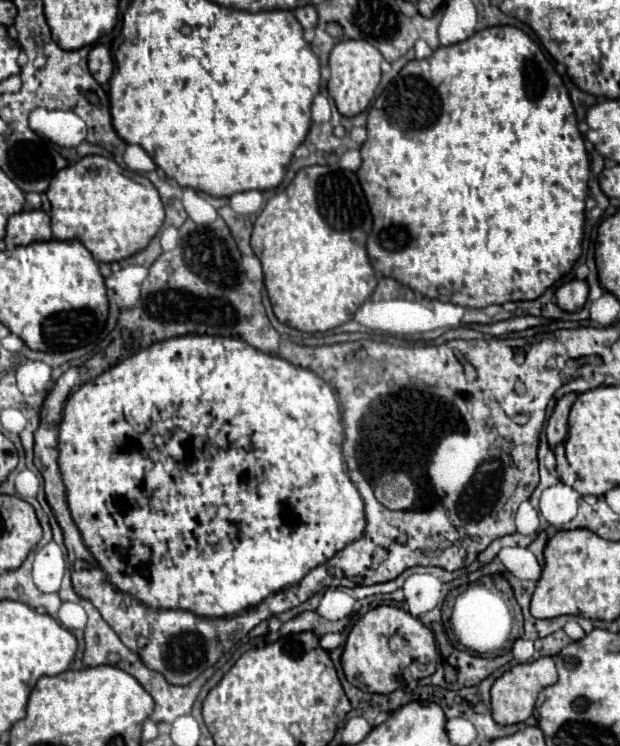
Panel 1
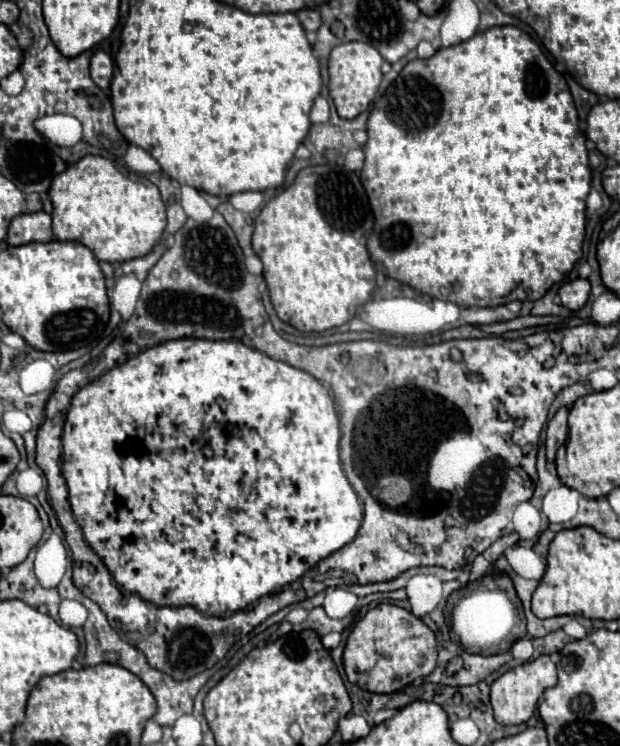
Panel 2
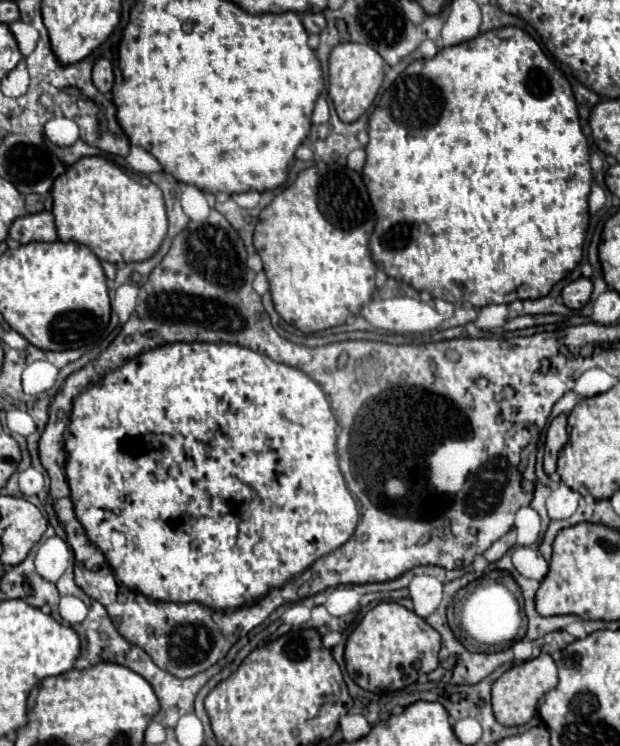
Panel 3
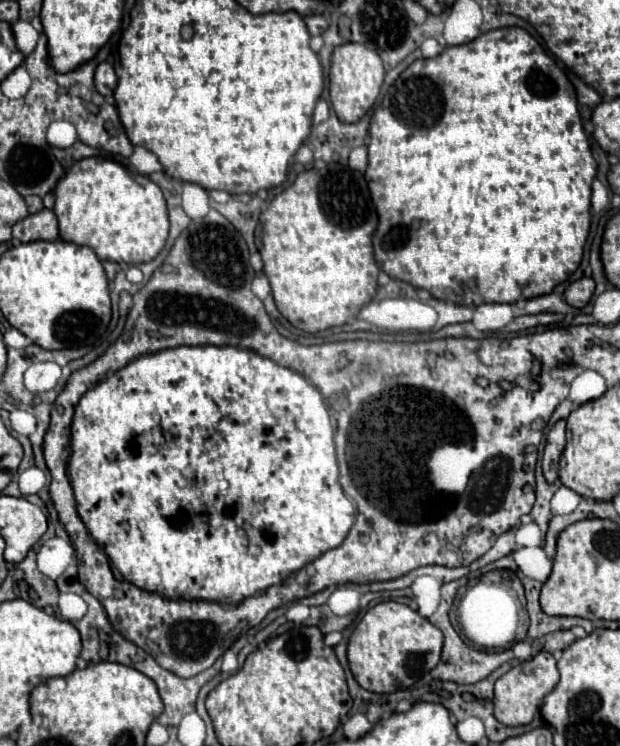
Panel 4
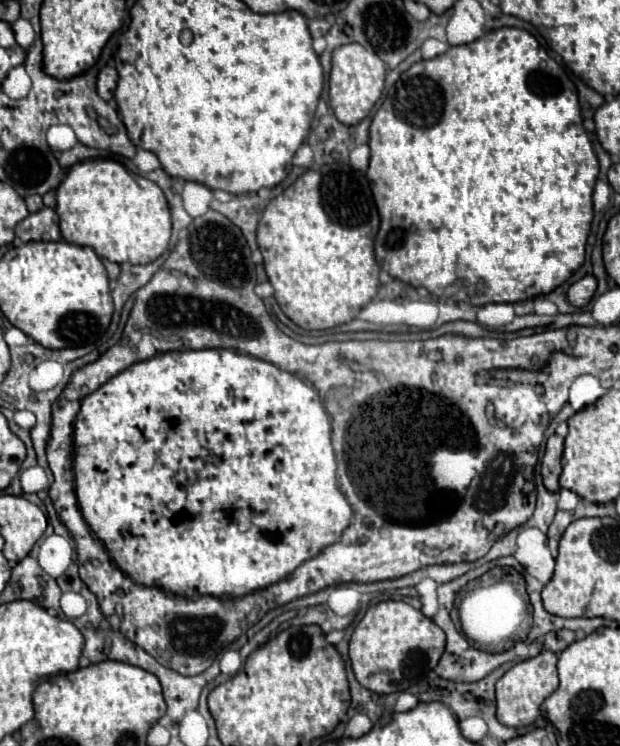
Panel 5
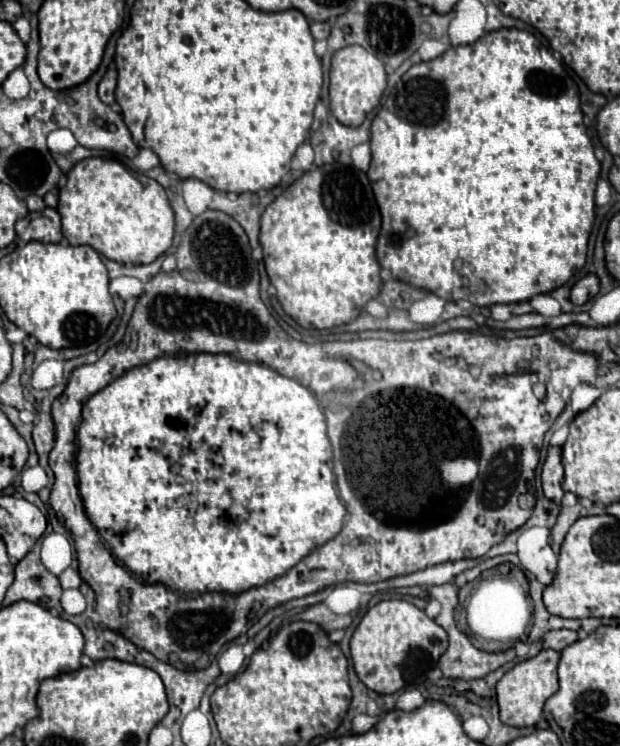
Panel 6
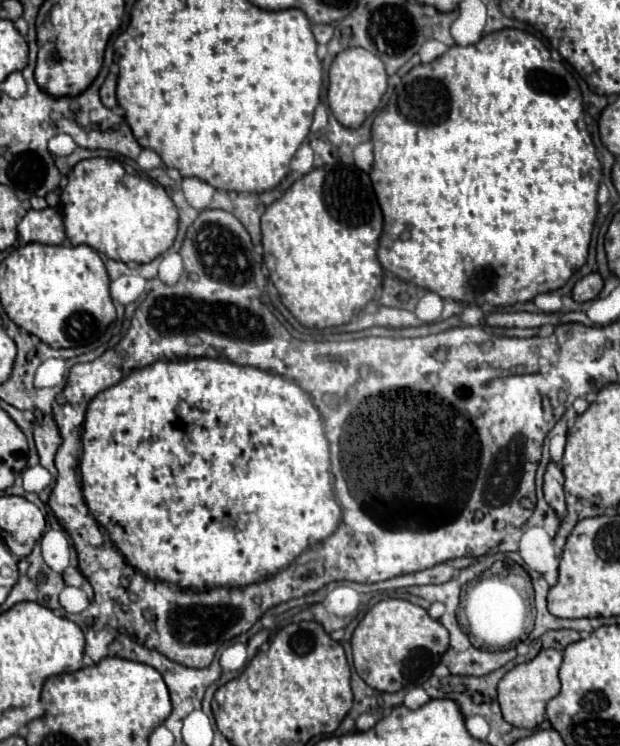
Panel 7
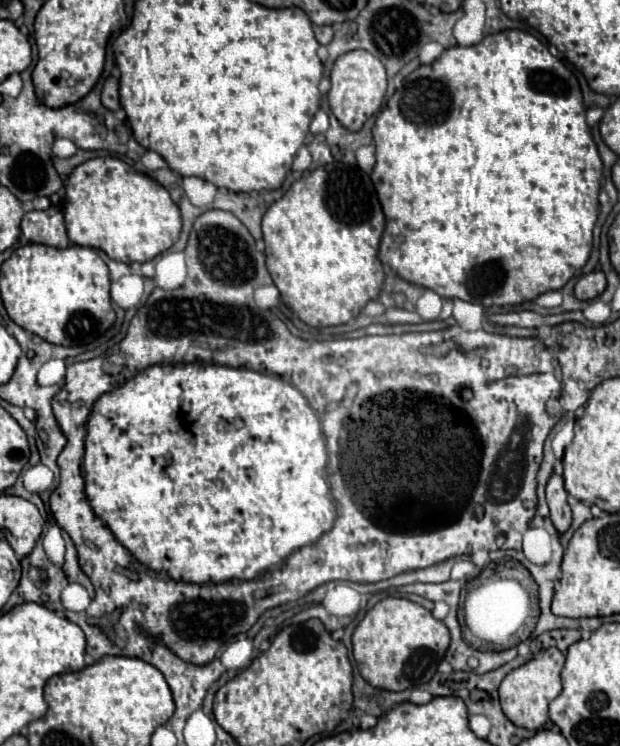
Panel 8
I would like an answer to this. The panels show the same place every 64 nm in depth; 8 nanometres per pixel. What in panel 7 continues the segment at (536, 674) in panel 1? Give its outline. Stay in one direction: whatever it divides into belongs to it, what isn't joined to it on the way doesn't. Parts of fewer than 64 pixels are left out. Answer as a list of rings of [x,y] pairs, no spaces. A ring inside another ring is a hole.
[[[548,648],[540,650],[540,654],[530,662],[518,664],[516,668],[504,674],[504,678],[498,684],[498,702],[506,722],[518,728],[536,728],[538,724],[544,722],[546,702],[560,692],[560,680],[558,680],[560,662],[562,662],[562,652]]]

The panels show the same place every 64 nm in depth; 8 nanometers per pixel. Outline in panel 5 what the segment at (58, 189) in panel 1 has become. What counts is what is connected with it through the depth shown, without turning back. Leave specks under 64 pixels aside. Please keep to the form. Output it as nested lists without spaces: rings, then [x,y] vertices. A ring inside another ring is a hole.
[[[114,160],[76,162],[58,186],[56,198],[62,238],[78,246],[90,246],[100,258],[116,264],[148,264],[168,248],[172,224],[164,192],[154,182],[142,188]]]

